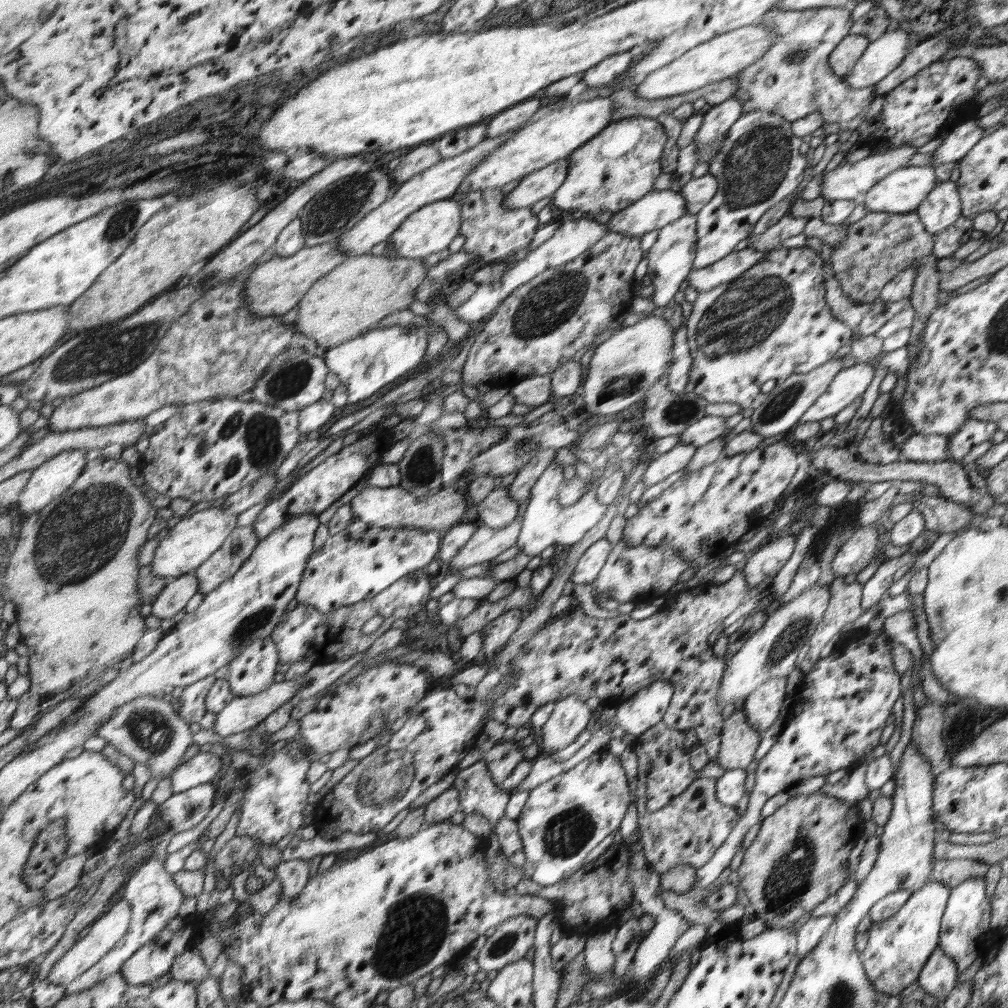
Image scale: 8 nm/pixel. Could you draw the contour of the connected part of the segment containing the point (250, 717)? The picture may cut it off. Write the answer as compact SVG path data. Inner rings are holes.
M303 674L292 680L271 684L266 691L254 696L238 696L218 715L214 729L220 737L228 738L232 734L240 734L263 723L272 712L278 711L296 695L298 687L304 685Z

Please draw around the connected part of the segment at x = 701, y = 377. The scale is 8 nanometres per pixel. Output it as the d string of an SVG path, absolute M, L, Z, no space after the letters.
M779 247L767 254L767 258L753 267L751 271L746 272L742 277L731 280L731 283L720 284L719 287L712 288L706 292L699 292L698 298L694 302L694 308L687 320L687 341L690 347L691 368L688 378L688 384L684 393L694 392L701 400L708 403L734 402L740 404L743 409L749 408L754 402L754 398L760 394L760 386L768 380L775 380L778 383L786 381L791 375L804 374L815 371L822 367L832 356L844 346L852 337L852 329L844 324L840 319L832 318L830 308L828 308L825 295L826 286L824 286L825 263L822 258L814 256L814 250L808 247L786 249Z

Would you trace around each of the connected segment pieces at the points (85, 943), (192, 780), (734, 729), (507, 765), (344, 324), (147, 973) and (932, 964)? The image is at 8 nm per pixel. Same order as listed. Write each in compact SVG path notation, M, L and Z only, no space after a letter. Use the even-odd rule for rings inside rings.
M125 898L116 902L112 909L98 919L92 926L92 930L85 937L81 938L58 964L52 969L46 983L60 985L66 990L73 984L77 978L96 966L116 945L122 940L124 935L128 934L130 925L132 925L132 904Z
M202 752L183 764L172 775L175 794L212 783L222 770L222 758L212 752Z
M735 710L725 721L722 730L721 752L718 754L720 767L726 769L746 768L753 761L762 734L747 723L745 712Z
M516 741L498 742L491 750L486 752L483 762L487 765L491 780L497 787L515 770L515 767L523 762L524 748Z
M371 252L363 256L354 256L320 279L307 292L298 305L300 319L292 324L295 325L296 331L304 334L309 340L316 341L320 347L334 348L370 331L370 328L375 328L389 315L406 310L406 306L410 306L414 300L417 300L414 298L416 288L421 286L420 282L426 278L426 274L428 274L428 268L426 268L425 259L406 259L387 254L373 256Z
M199 916L176 918L164 932L160 932L154 940L150 940L144 948L140 948L126 964L122 970L124 978L132 985L151 985L152 982L162 978L164 974L172 972L172 967L176 964L176 959L184 955L188 949L194 948L194 943L202 938L204 929L201 927Z
M937 946L934 954L927 960L926 966L920 972L917 981L920 995L946 999L948 994L955 989L958 973L956 961L948 956L942 947Z

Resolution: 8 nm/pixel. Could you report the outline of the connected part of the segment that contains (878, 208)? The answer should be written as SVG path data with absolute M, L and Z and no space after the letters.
M906 166L898 168L884 176L878 184L874 184L866 194L860 194L857 201L863 202L868 212L894 212L906 214L906 212L917 211L927 196L938 186L938 178L934 166Z

